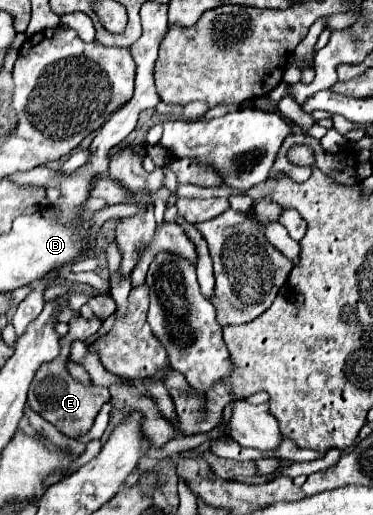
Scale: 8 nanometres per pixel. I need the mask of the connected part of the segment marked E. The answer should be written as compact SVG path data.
M94 290L91 294L73 293L69 296L68 306L76 313L70 321L70 331L66 337L60 339L60 345L62 345L62 351L60 355L50 361L50 363L44 363L40 369L36 372L34 381L30 385L27 401L30 403L30 407L42 415L46 421L50 421L58 431L62 431L64 435L70 435L70 437L80 437L84 433L90 431L90 427L94 425L94 419L100 411L100 407L110 401L110 393L106 387L98 387L98 385L82 385L80 381L76 381L68 371L66 371L66 359L70 359L70 347L74 341L86 341L90 335L94 335L102 321L98 319L84 319L80 314L81 307L88 302L88 300L96 295L100 294L97 290Z

